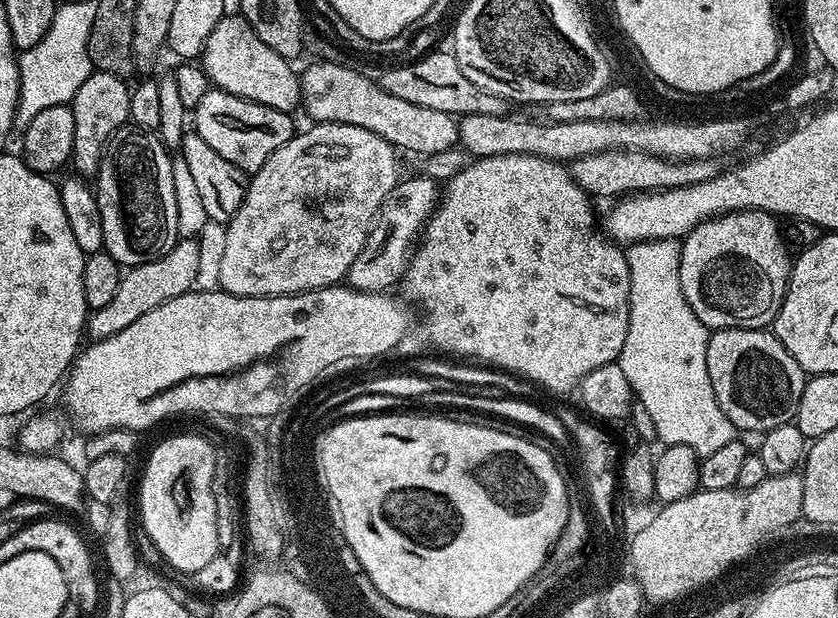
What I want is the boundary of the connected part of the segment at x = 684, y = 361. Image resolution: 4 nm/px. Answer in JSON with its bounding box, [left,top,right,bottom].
[618,239,738,458]

